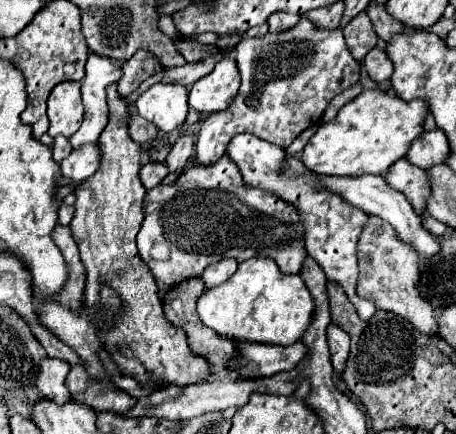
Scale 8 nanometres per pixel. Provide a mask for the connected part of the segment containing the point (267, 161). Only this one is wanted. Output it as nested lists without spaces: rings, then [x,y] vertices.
[[[243,133],[243,135],[237,135],[231,139],[227,153],[241,169],[241,175],[247,181],[247,185],[271,191],[277,197],[281,197],[283,201],[297,207],[297,211],[301,215],[301,223],[305,227],[307,253],[323,267],[329,281],[335,281],[345,289],[345,293],[347,293],[349,301],[355,305],[359,317],[363,321],[367,321],[377,311],[373,301],[357,295],[357,277],[359,277],[357,241],[359,241],[363,227],[367,225],[367,213],[363,213],[361,209],[355,209],[353,205],[347,205],[347,201],[343,201],[343,197],[329,193],[329,189],[315,185],[313,173],[307,171],[305,165],[295,157],[287,159],[287,173],[283,173],[283,157],[287,157],[287,155],[285,155],[285,149],[281,149],[273,143],[267,143],[259,137]]]

